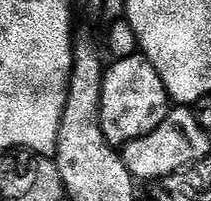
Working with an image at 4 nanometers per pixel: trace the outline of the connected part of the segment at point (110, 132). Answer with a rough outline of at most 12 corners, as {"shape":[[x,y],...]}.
{"shape":[[142,53],[103,71],[101,132],[116,148],[158,128],[173,103]]}

